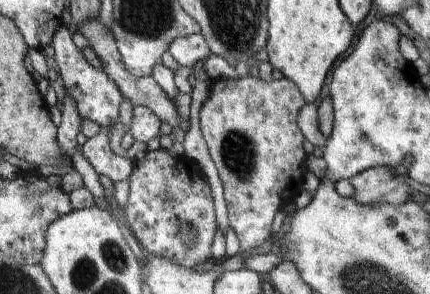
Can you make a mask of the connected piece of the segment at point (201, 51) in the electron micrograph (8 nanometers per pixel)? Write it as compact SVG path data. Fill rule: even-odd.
M200 33L174 38L174 42L170 42L167 52L176 60L180 68L195 69L211 56L206 40Z

